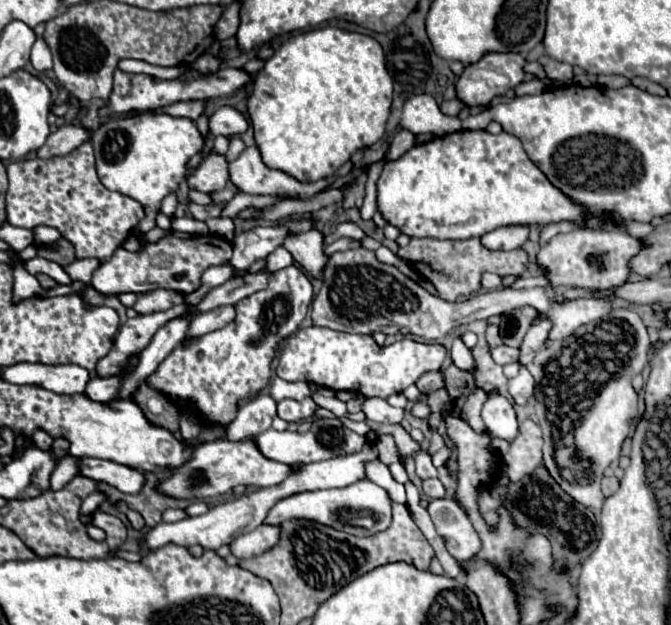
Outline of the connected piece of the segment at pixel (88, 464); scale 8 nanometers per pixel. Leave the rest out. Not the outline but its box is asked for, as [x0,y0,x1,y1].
[78,458,144,494]

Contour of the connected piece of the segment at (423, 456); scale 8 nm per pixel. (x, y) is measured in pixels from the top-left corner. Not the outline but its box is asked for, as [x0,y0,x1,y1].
[412,448,437,480]

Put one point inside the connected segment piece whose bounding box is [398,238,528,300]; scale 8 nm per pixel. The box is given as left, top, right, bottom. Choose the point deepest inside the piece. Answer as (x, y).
(454, 266)

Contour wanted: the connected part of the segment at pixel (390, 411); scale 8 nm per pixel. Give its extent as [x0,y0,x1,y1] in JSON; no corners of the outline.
[362,398,406,424]

